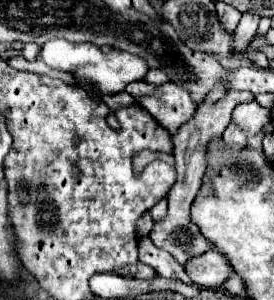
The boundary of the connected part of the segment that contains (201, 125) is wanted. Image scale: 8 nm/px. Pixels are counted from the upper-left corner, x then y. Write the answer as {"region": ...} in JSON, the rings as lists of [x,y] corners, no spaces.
{"region":[[[216,88],[216,92],[212,92],[212,100],[204,100],[204,104],[200,104],[194,112],[194,116],[184,122],[176,134],[172,134],[172,144],[174,144],[174,158],[176,158],[176,170],[178,170],[178,180],[172,186],[172,190],[168,192],[168,216],[154,224],[150,238],[152,242],[170,252],[180,264],[186,264],[190,258],[196,258],[200,254],[204,254],[206,250],[214,248],[212,242],[208,242],[202,232],[198,230],[196,224],[192,224],[190,220],[190,206],[192,200],[196,198],[200,186],[202,186],[202,178],[206,172],[206,158],[208,158],[208,144],[216,138],[220,138],[224,134],[224,130],[228,128],[228,124],[232,122],[232,110],[242,104],[242,102],[252,102],[254,94],[252,92],[228,92],[226,88]]]}

